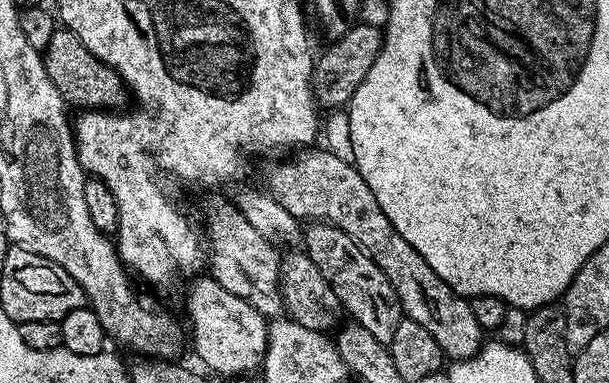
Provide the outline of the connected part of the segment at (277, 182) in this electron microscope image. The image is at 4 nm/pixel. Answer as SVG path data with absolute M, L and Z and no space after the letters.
M316 149L301 150L297 154L300 155L297 159L278 164L268 175L268 184L266 184L268 194L272 195L278 201L278 205L282 205L282 209L286 209L286 213L290 213L294 218L301 221L329 223L342 229L346 237L353 239L374 261L374 265L378 265L378 269L386 273L386 281L390 281L398 297L401 312L407 318L418 321L422 329L428 330L430 337L438 341L438 345L449 360L459 361L477 355L486 342L486 332L474 318L471 302L465 296L458 295L454 289L450 289L450 285L446 285L446 281L442 281L442 277L438 277L438 273L434 273L430 265L426 265L422 253L418 253L418 249L414 249L414 245L410 245L410 241L406 241L406 237L402 237L402 233L398 233L398 229L390 225L390 217L382 213L382 205L378 205L378 197L374 197L370 185L366 185L355 163L342 161L342 157L334 157L334 153L323 149L312 150Z

